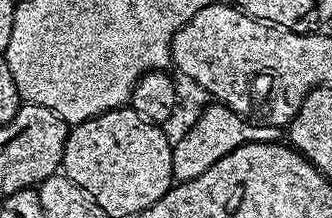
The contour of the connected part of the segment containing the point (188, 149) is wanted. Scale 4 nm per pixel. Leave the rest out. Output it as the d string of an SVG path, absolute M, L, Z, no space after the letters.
M213 101L198 116L192 128L173 143L171 154L172 177L177 183L188 182L206 172L220 158L234 151L236 147L247 142L277 142L281 143L286 136L285 129L280 126L248 124L243 115L234 113L229 106Z

